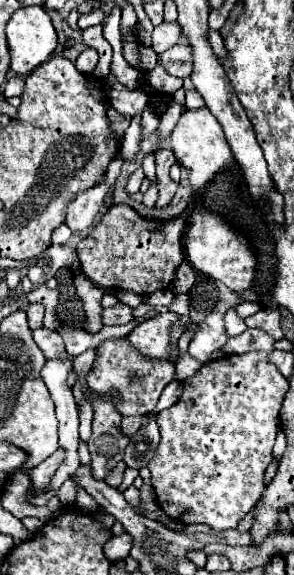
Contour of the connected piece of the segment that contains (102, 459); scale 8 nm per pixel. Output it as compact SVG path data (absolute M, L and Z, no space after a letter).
M92 392L94 398L94 422L92 436L88 440L88 450L92 456L92 472L98 480L104 480L106 474L122 460L124 450L130 442L130 436L122 434L120 420L122 416L114 410L112 402L104 402Z

